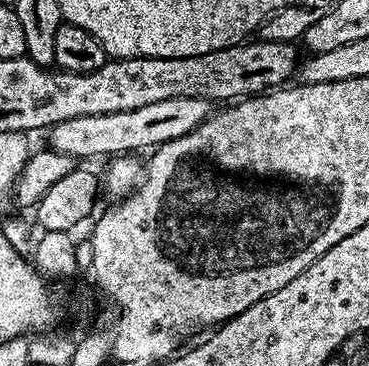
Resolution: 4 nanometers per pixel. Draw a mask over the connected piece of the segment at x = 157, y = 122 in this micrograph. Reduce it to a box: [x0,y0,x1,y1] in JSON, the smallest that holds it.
[49,97,212,159]

